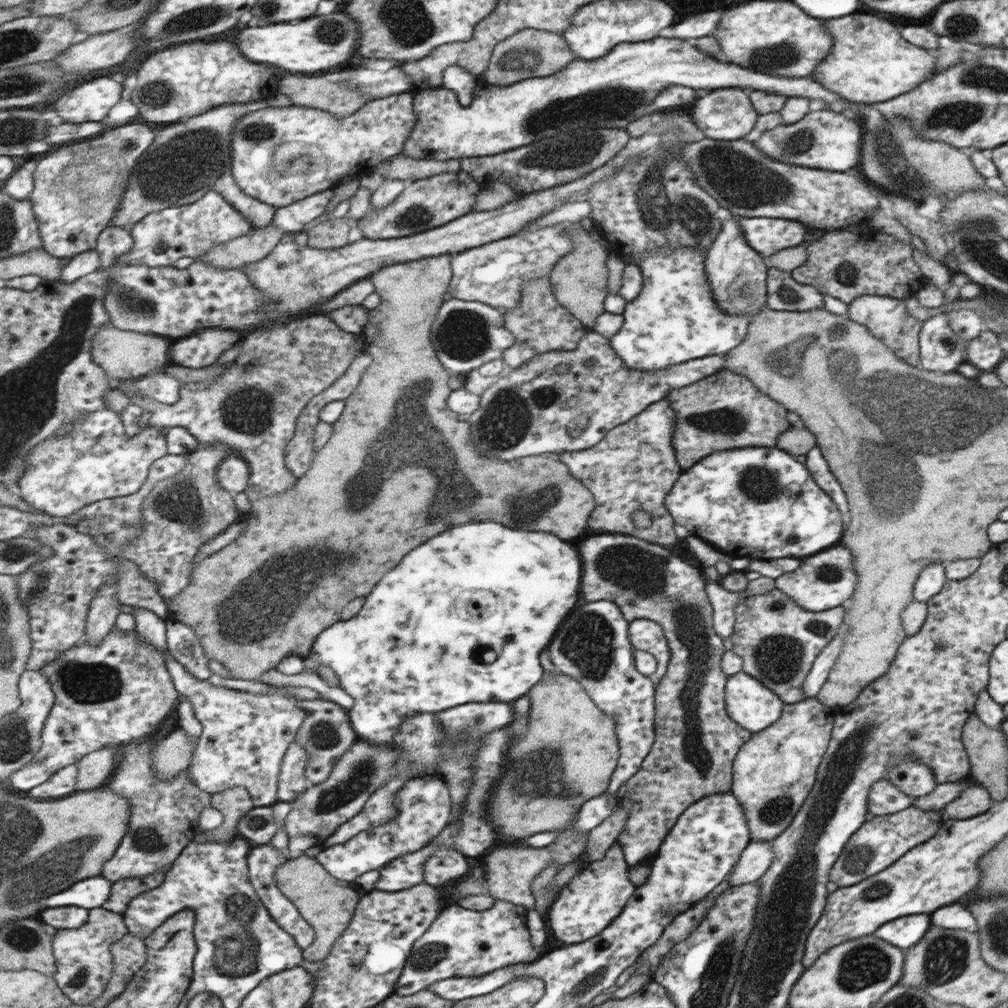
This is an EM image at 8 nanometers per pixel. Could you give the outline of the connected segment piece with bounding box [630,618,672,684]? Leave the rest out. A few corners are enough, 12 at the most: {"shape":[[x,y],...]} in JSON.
{"shape":[[652,619],[630,621],[635,650],[657,660],[655,684],[671,664],[672,650],[663,627]]}

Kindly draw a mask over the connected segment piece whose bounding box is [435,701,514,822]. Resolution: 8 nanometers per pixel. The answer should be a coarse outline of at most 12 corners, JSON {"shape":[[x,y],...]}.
{"shape":[[512,702],[435,713],[447,741],[438,763],[451,796],[451,822],[474,780],[483,736],[508,726]]}

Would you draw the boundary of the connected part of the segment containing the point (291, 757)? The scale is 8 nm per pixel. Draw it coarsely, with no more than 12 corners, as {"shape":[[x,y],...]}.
{"shape":[[297,740],[283,762],[279,800],[293,802],[316,786],[310,753]]}

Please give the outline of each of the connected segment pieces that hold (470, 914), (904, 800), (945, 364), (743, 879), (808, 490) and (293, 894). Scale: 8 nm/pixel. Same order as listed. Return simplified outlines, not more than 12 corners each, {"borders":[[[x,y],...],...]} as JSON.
{"borders":[[[528,908],[441,910],[394,994],[532,963]],[[880,779],[867,794],[868,812],[894,814],[914,798]],[[947,313],[922,322],[919,364],[952,373],[966,363],[971,340],[957,335]],[[771,841],[751,842],[728,878],[757,881],[773,861]],[[778,447],[684,470],[672,518],[729,556],[834,546],[840,510]],[[317,857],[276,878],[318,934],[305,959],[326,961],[364,892]]]}

